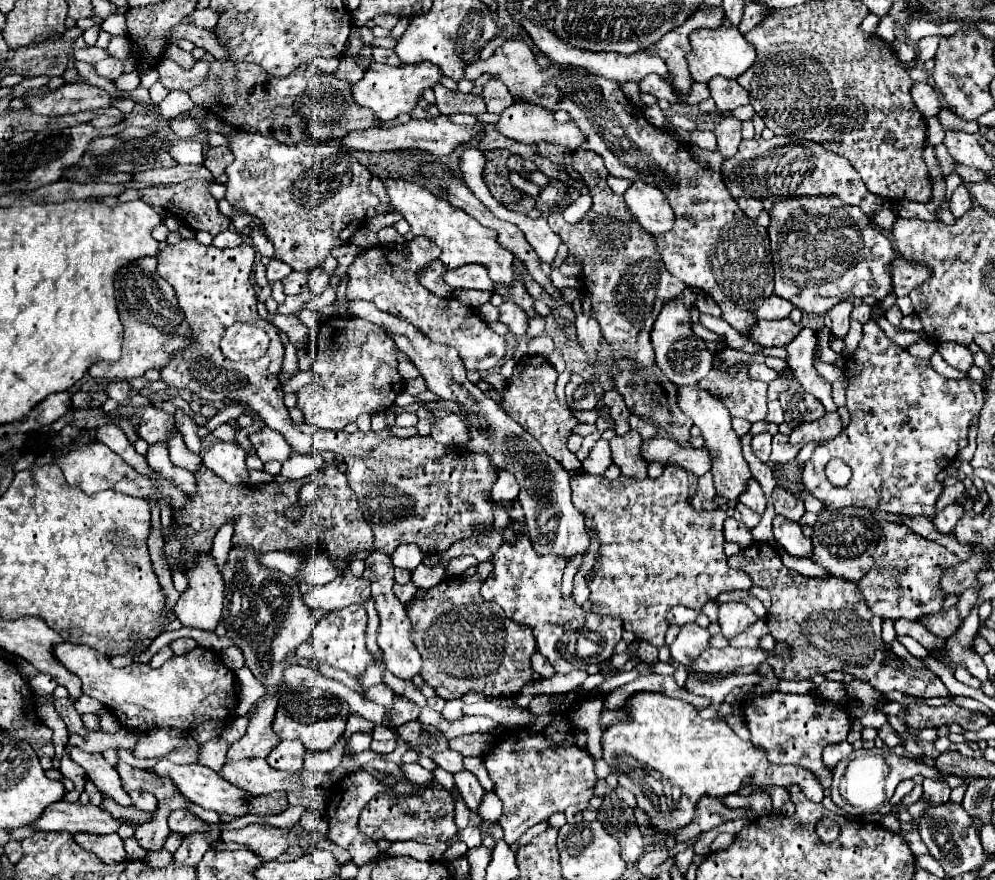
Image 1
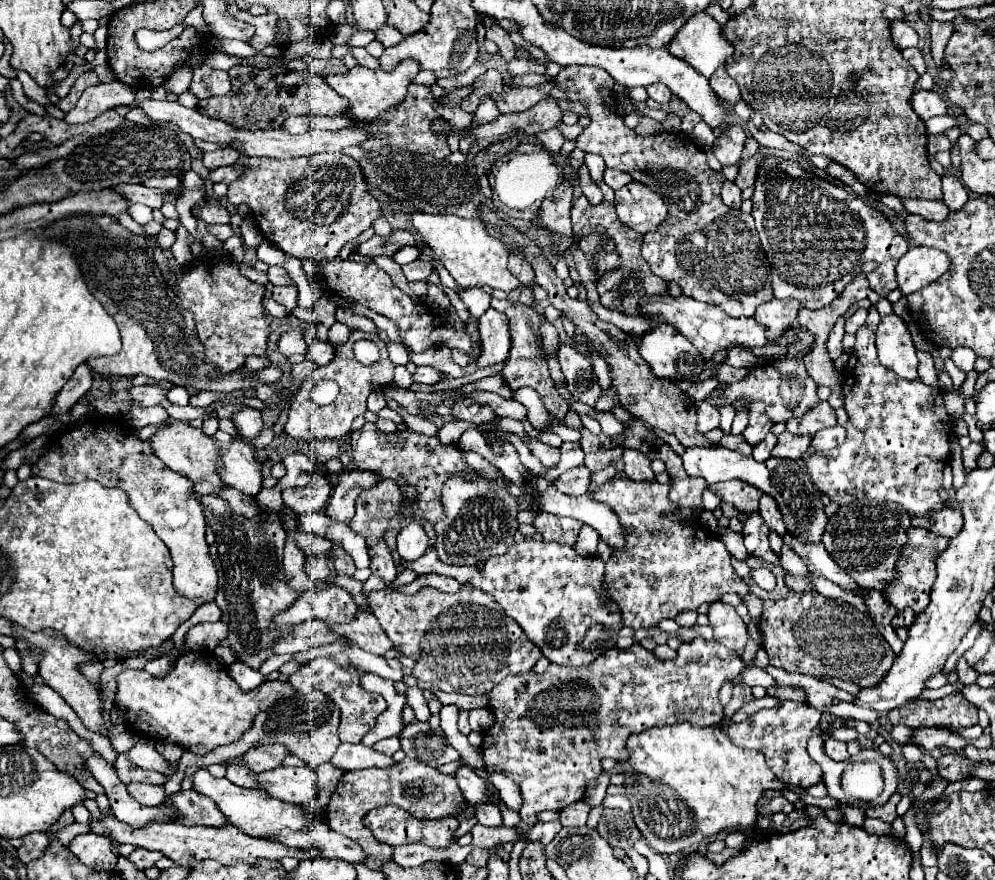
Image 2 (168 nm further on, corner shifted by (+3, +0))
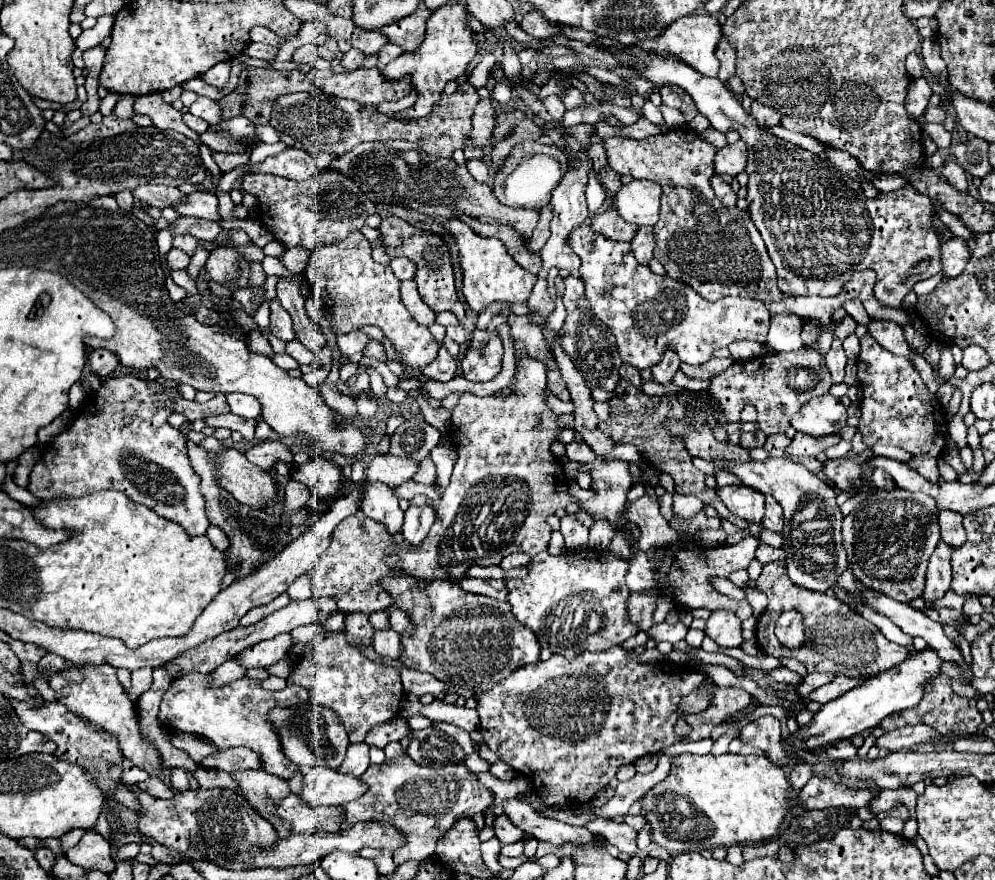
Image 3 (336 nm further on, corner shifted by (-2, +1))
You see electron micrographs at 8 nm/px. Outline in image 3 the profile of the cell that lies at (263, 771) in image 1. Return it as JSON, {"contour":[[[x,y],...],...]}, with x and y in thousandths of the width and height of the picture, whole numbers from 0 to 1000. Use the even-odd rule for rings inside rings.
{"contour":[[[315,870],[309,880],[305,880],[301,907],[311,911],[311,916],[341,916],[361,907],[367,898],[369,893],[361,884],[341,880],[327,870]]]}

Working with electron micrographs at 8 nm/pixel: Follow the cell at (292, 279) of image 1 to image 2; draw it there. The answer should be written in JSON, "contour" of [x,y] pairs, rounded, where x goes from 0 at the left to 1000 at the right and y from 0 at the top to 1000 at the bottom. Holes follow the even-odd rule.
{"contour":[[[275,326],[273,331],[273,340],[279,342],[281,347],[287,349],[289,356],[293,356],[293,351],[297,349],[297,338],[299,338],[299,328],[293,326]]]}

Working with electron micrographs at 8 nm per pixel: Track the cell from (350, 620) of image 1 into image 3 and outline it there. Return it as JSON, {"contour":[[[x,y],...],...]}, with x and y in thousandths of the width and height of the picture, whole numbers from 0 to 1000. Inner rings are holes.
{"contour":[[[278,720],[272,727],[264,727],[258,734],[248,736],[238,745],[238,750],[248,759],[270,759],[272,755],[284,750],[294,734],[292,720]]]}

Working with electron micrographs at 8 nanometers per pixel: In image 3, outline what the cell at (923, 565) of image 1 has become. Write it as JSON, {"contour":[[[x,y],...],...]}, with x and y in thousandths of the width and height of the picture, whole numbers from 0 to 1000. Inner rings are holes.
{"contour":[[[944,616],[942,625],[934,634],[932,643],[932,657],[930,657],[930,670],[926,680],[930,684],[940,684],[942,680],[948,680],[950,673],[956,666],[956,620],[950,620]]]}

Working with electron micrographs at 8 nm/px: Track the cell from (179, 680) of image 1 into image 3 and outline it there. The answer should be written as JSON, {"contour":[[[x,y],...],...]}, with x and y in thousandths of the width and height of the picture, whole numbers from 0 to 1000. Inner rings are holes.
{"contour":[[[188,766],[176,770],[172,775],[172,782],[166,786],[160,807],[160,820],[170,832],[186,832],[206,839],[216,845],[218,852],[232,848],[248,848],[262,857],[264,875],[290,886],[301,873],[284,857],[278,832],[268,820],[268,809],[278,802],[298,802],[307,795],[311,795],[311,784],[303,780],[288,780],[286,784],[272,786],[262,780],[262,773],[248,768],[226,780],[216,780],[212,766]]]}

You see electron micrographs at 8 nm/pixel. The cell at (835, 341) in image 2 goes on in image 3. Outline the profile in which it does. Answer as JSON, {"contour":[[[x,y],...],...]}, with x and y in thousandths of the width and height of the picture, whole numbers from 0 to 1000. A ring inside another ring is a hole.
{"contour":[[[837,382],[837,393],[833,398],[833,402],[829,405],[829,411],[831,411],[831,418],[835,423],[835,430],[837,430],[837,436],[843,436],[847,434],[847,427],[849,427],[849,398],[845,393],[845,386],[841,382]]]}

